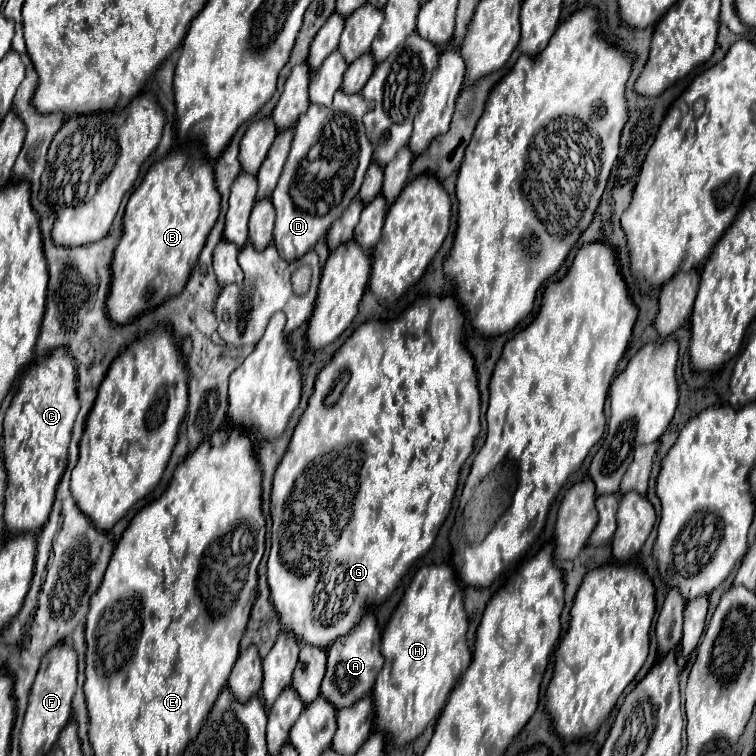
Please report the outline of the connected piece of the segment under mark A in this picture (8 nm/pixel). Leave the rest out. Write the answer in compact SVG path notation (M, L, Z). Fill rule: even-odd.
M374 614L364 616L364 620L360 620L360 624L356 624L356 628L352 628L348 636L342 636L326 652L328 652L328 668L320 686L322 696L330 700L330 704L336 710L352 706L356 700L368 696L384 664L384 656L380 652L380 628L376 624Z

